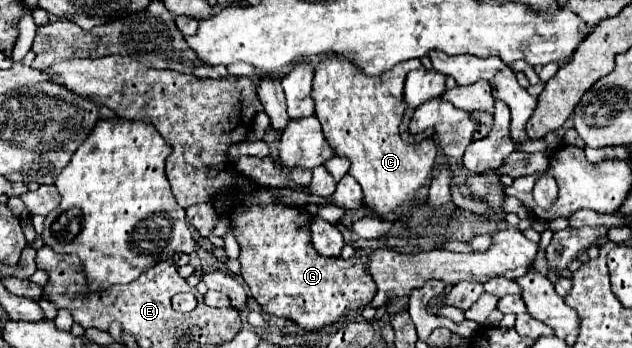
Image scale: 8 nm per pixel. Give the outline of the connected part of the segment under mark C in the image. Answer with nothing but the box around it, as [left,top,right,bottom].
[312,56,434,216]

